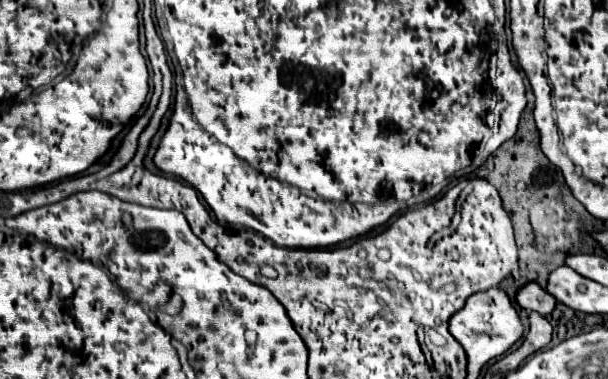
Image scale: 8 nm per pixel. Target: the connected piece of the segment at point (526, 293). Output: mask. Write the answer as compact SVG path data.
M529 282L529 284L525 284L525 286L519 290L517 302L519 302L521 308L525 308L525 310L535 310L535 312L541 312L541 314L545 314L545 316L551 314L551 312L555 310L555 306L557 306L555 298L553 298L545 288L541 288L541 286L535 284L535 282Z

